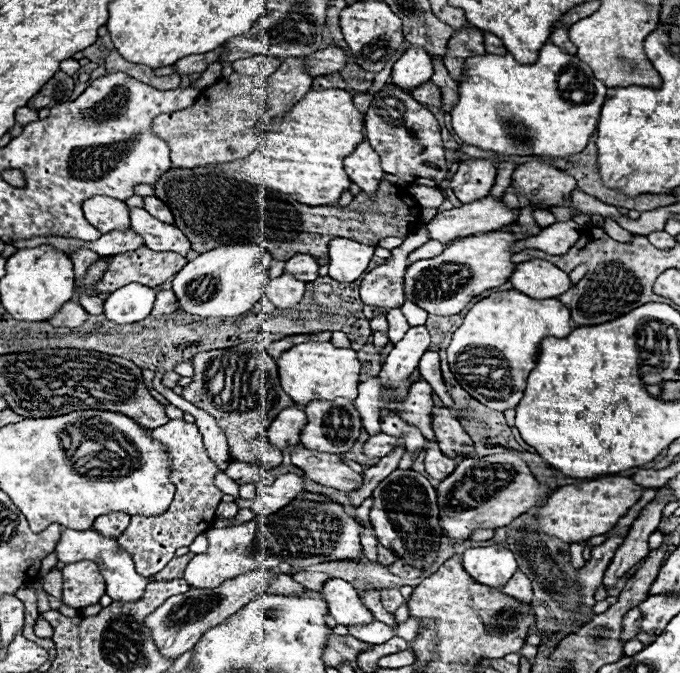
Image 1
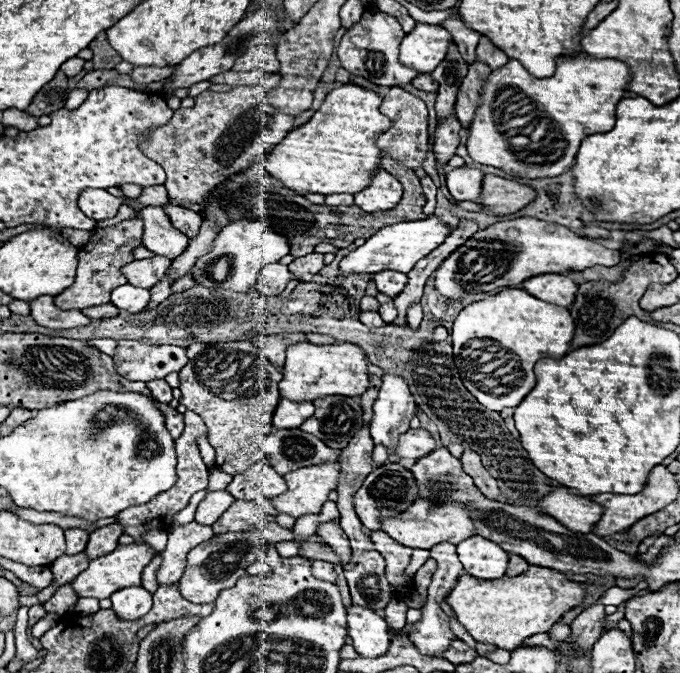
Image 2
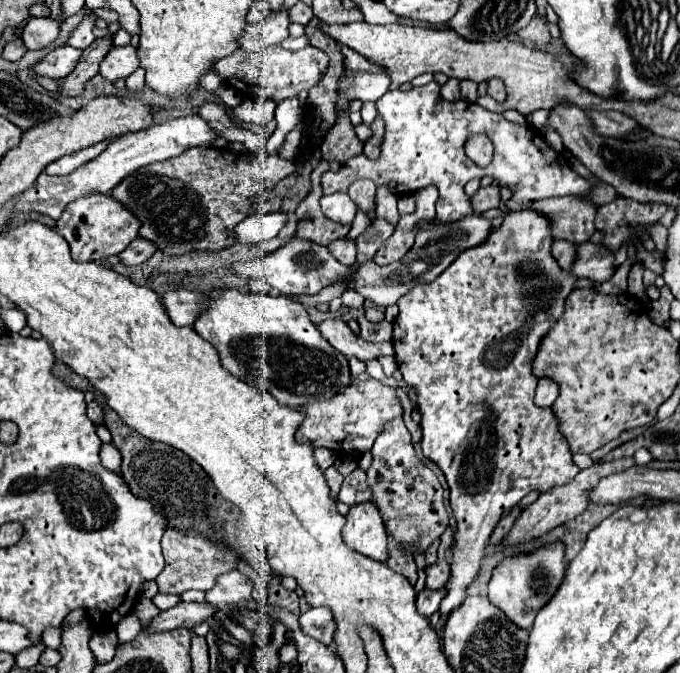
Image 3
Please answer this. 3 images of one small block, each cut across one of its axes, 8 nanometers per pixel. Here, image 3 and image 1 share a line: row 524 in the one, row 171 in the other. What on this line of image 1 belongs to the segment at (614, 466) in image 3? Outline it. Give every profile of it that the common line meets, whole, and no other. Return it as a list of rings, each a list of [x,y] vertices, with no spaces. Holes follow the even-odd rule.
[[[534,160],[514,170],[512,188],[532,194],[538,202],[546,202],[548,208],[554,208],[564,204],[564,198],[576,188],[576,180],[550,164]]]

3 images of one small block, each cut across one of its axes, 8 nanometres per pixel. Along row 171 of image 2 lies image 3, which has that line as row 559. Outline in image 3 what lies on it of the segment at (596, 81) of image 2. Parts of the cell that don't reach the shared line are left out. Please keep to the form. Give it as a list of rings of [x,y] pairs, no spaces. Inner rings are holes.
[[[562,540],[550,542],[542,548],[536,548],[530,554],[518,554],[504,558],[490,576],[488,598],[498,606],[514,624],[530,630],[536,614],[554,598],[566,572],[566,544]]]

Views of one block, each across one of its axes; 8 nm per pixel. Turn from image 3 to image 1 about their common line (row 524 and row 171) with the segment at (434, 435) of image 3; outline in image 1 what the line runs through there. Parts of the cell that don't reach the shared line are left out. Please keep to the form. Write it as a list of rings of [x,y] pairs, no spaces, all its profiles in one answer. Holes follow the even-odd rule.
[[[468,160],[460,162],[450,188],[462,204],[482,200],[488,196],[496,178],[496,166],[490,160]]]

